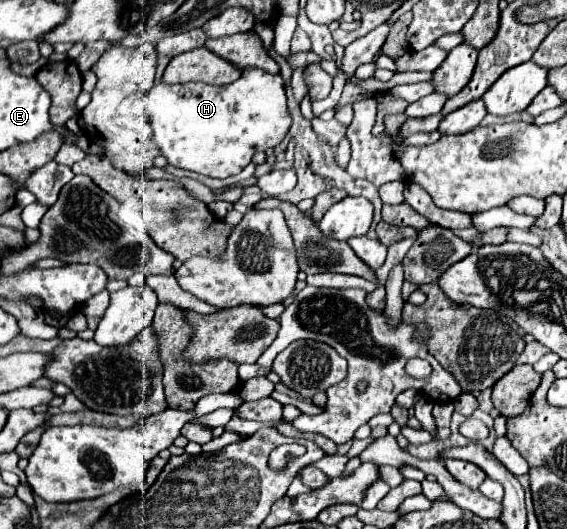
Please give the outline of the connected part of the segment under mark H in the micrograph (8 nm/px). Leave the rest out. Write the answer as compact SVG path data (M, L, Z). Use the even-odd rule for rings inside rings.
M245 68L239 80L225 86L211 86L203 82L155 84L143 96L143 108L151 120L153 140L171 166L221 180L239 174L251 162L255 152L265 152L267 148L281 144L293 122L287 110L287 96L281 74L267 74L265 70L257 68Z

